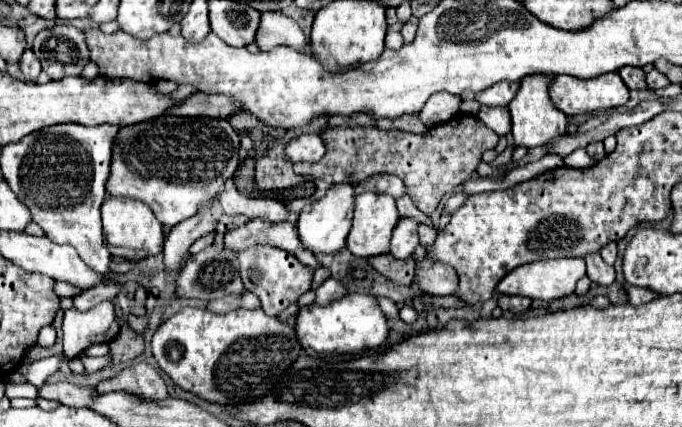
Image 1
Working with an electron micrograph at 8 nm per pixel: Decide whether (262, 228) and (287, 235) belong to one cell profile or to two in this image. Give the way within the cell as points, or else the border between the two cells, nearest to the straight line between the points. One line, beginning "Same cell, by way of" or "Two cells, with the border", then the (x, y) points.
Same cell, by way of (274, 233)

